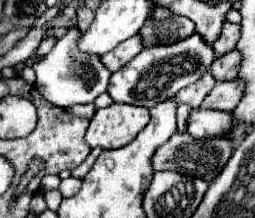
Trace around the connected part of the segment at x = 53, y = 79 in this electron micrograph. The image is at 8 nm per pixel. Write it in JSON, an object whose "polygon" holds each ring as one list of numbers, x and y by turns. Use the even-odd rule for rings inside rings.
{"polygon":[[68,28,68,34,54,44,54,48,44,56,44,60,32,66,36,70,38,92,58,108,92,104,102,92,106,92,106,86,110,80,110,72,102,66,100,58,90,58,88,54,82,54,78,50,76,46,78,34,80,34,78,28]]}

